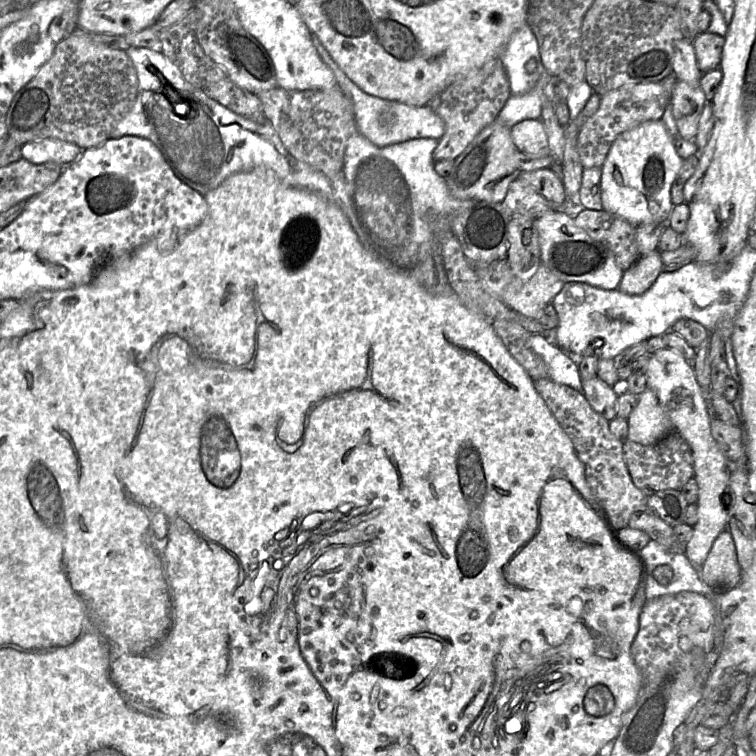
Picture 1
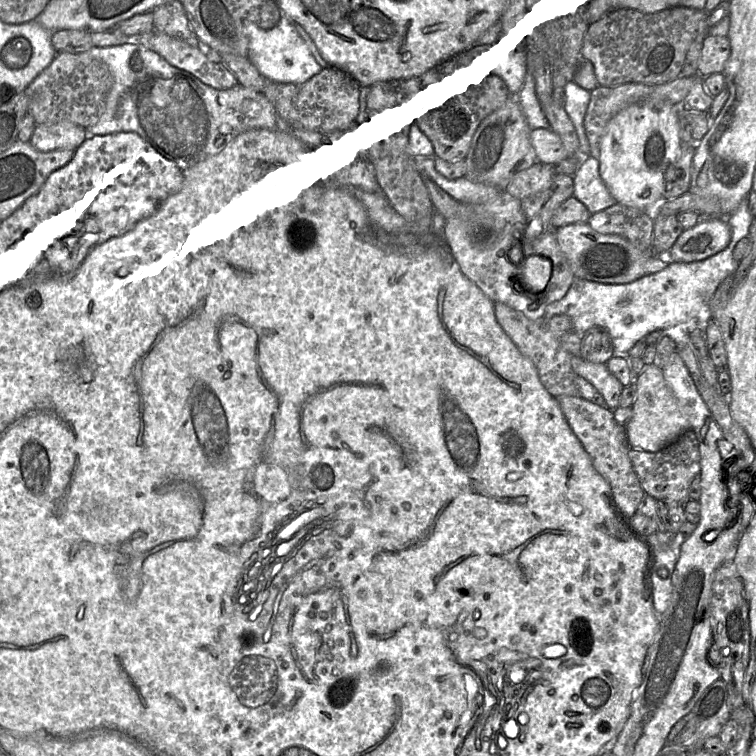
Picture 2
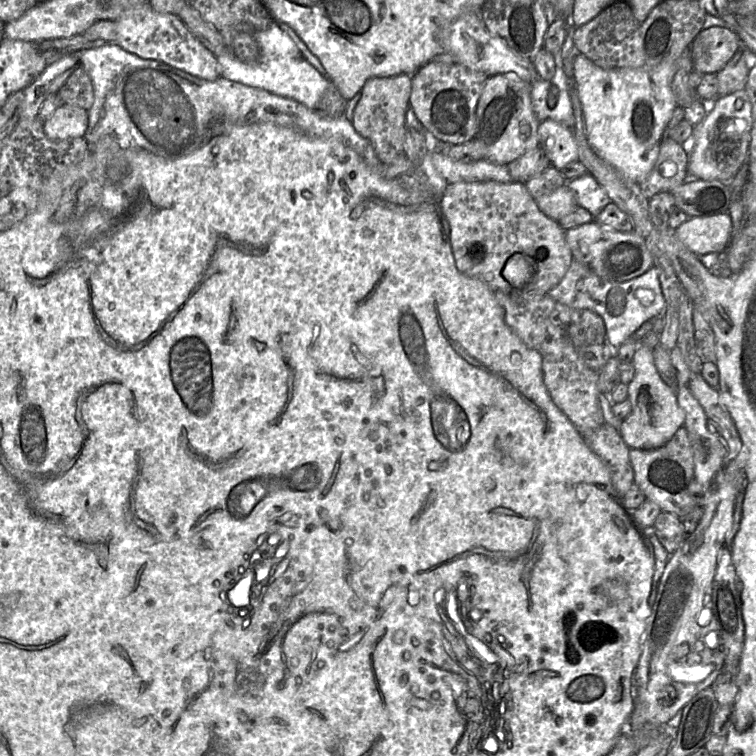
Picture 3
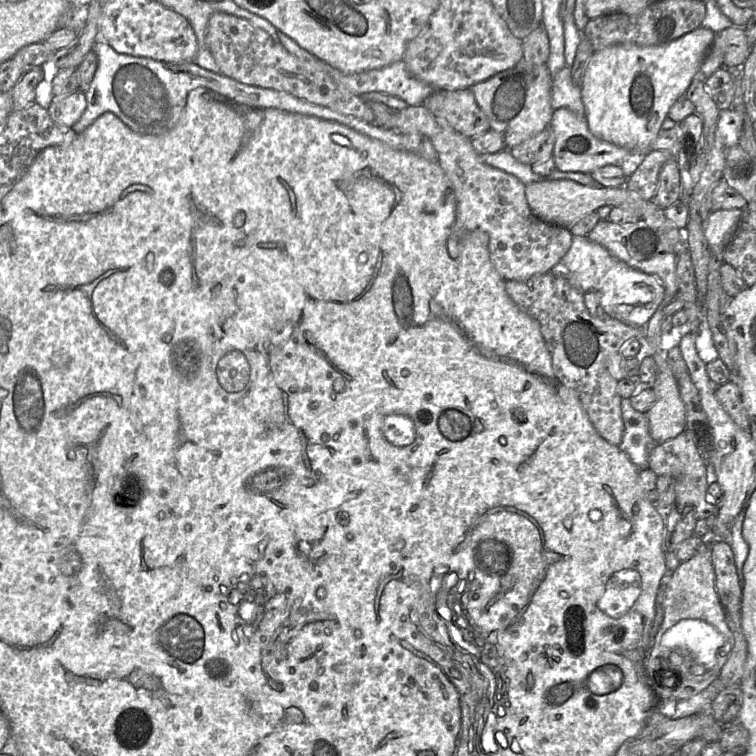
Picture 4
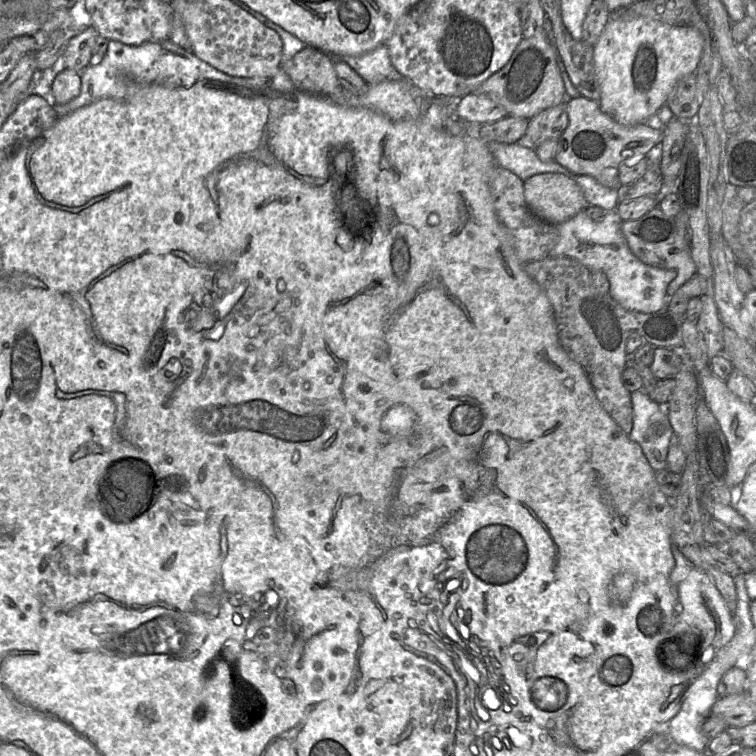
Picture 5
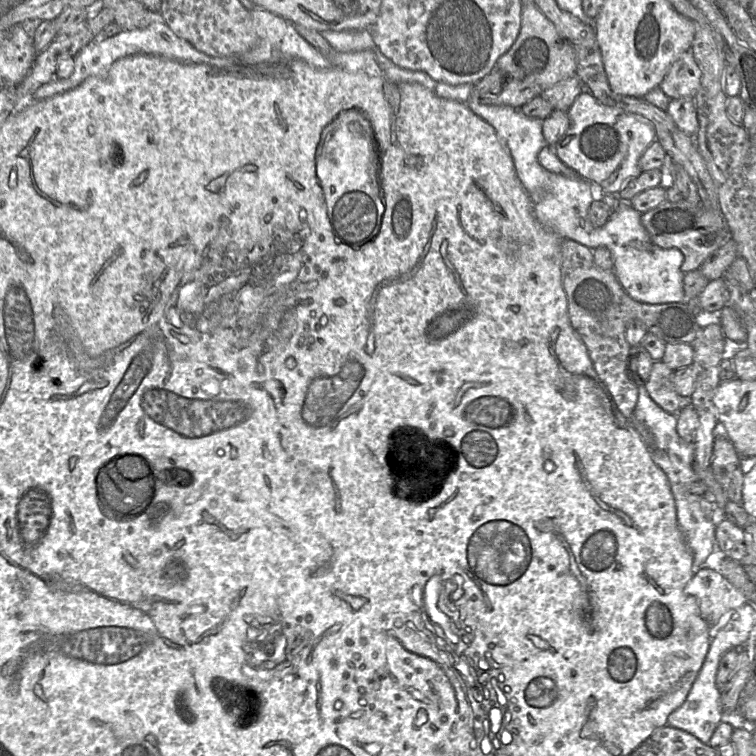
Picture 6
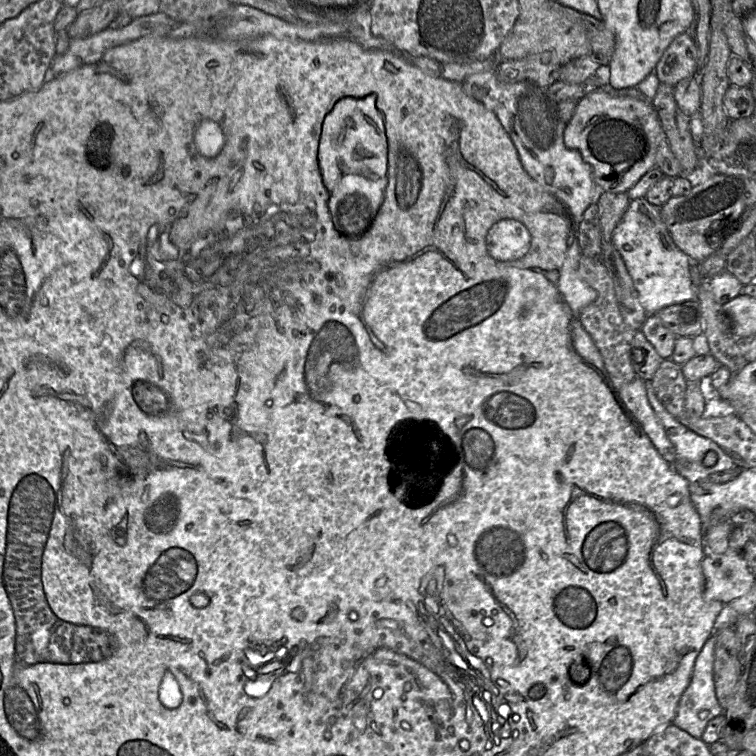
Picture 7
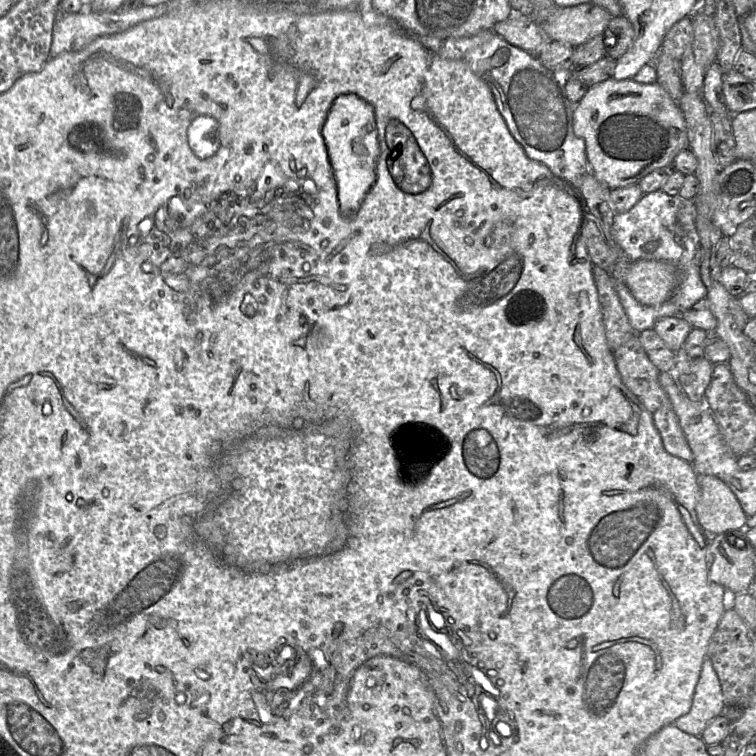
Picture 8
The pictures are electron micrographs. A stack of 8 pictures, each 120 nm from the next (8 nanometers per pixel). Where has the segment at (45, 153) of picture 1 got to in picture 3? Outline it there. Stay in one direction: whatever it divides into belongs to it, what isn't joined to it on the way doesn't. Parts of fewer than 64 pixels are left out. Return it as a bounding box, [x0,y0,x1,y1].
[44,104,88,141]

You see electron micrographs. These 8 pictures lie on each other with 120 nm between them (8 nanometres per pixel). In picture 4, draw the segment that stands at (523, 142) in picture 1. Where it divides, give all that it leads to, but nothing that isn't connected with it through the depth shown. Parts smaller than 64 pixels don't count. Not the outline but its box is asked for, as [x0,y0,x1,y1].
[549,107,642,174]

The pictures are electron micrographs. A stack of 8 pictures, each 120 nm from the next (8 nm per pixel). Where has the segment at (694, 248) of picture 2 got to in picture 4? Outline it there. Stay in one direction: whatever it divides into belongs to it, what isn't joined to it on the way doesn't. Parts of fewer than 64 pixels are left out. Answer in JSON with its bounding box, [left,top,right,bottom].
[704,209,742,256]

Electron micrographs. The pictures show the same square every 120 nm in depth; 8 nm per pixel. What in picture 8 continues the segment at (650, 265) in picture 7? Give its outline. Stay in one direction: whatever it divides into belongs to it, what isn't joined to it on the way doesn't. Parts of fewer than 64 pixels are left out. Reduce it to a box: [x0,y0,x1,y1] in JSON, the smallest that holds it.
[611,190,707,333]

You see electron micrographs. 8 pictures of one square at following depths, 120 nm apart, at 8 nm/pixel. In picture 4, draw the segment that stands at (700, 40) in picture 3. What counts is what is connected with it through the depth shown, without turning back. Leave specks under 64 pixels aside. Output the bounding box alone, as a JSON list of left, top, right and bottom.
[712,27,750,68]

